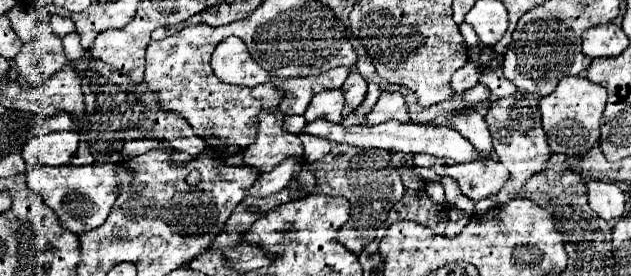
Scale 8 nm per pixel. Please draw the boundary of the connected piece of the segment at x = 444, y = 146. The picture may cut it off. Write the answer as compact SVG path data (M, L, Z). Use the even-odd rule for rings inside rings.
M312 121L306 123L306 127L300 133L308 133L308 135L316 135L322 139L328 139L332 143L346 143L352 147L360 147L360 149L384 149L390 153L406 153L406 155L416 155L416 153L428 153L434 157L448 157L454 159L456 163L468 163L472 159L496 159L494 153L480 153L472 147L472 143L468 143L468 139L464 139L458 131L446 127L446 125L416 125L416 123L396 123L396 121L388 121L382 125L360 125L360 127L344 127L340 123L328 123L328 121Z

